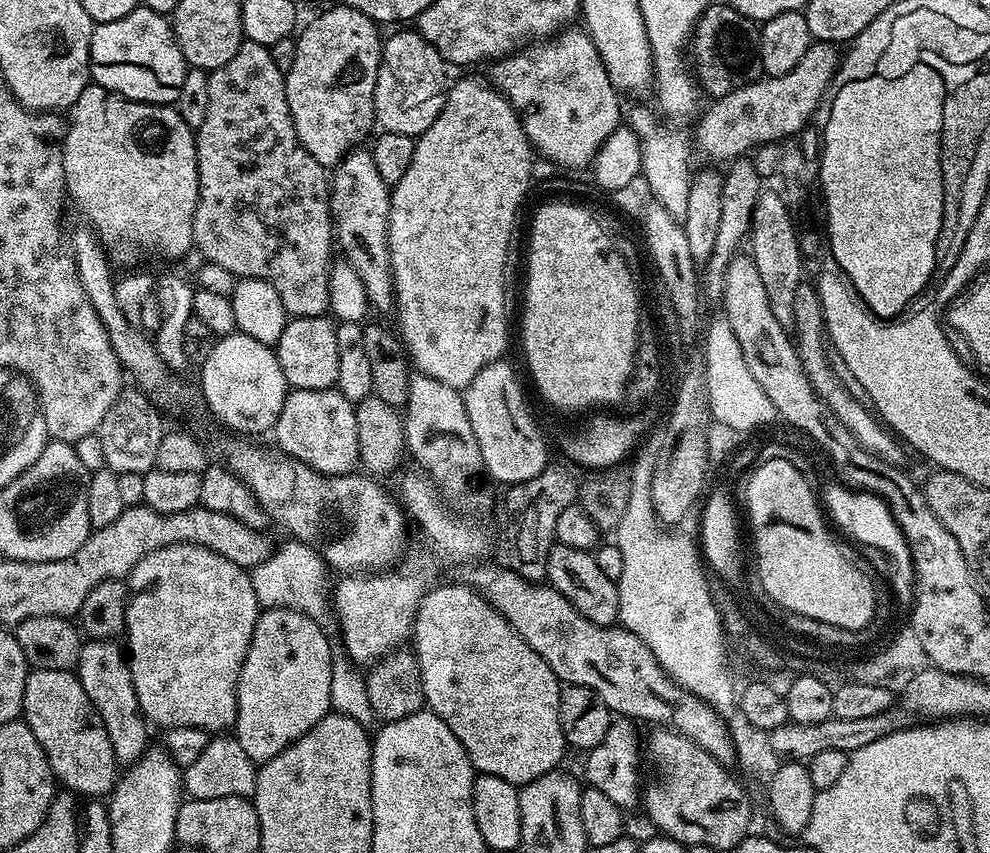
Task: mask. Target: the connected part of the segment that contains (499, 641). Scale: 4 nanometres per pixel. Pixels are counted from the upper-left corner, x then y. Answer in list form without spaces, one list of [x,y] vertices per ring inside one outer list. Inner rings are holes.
[[[463,582],[444,584],[441,588],[429,587],[425,591],[424,597],[420,599],[420,605],[416,611],[416,623],[412,625],[411,639],[416,640],[414,651],[420,667],[424,703],[438,718],[442,718],[442,722],[446,722],[446,726],[450,726],[454,738],[458,738],[458,742],[462,742],[472,767],[477,773],[494,778],[506,778],[506,782],[523,786],[534,782],[534,778],[542,778],[542,774],[555,772],[561,767],[560,759],[563,758],[564,752],[566,753],[562,722],[560,721],[561,681],[557,680],[554,670],[550,670],[550,666],[546,666],[546,662],[542,662],[540,655],[534,650],[530,650],[528,643],[516,633],[510,626],[510,622],[506,622],[506,618],[486,597]]]

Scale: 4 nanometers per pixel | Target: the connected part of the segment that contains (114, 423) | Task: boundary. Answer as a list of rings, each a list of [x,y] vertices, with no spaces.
[[[128,386],[110,406],[100,423],[99,438],[106,467],[117,474],[150,472],[156,467],[158,442],[162,442],[166,425],[160,421],[161,409],[152,403],[139,388]]]

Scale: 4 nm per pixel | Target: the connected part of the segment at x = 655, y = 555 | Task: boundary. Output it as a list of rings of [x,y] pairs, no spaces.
[[[655,455],[640,456],[630,467],[632,485],[630,502],[622,522],[618,522],[614,533],[614,543],[622,552],[622,574],[616,585],[618,606],[620,607],[619,623],[633,632],[662,666],[662,670],[676,684],[681,684],[688,692],[694,693],[699,700],[705,700],[714,711],[728,714],[738,704],[738,688],[732,685],[732,676],[728,673],[728,656],[724,653],[726,629],[722,612],[716,609],[716,600],[708,589],[708,580],[704,577],[705,565],[702,563],[701,549],[697,541],[692,540],[684,530],[669,530],[661,525],[654,514],[654,502],[650,498],[652,471],[656,465]]]

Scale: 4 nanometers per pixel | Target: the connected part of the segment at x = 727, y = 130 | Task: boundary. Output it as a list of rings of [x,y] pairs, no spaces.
[[[812,44],[803,54],[802,59],[789,74],[761,77],[748,84],[737,85],[724,96],[717,97],[708,110],[699,117],[700,124],[694,132],[694,150],[710,162],[729,164],[743,157],[748,149],[751,151],[762,144],[782,142],[799,135],[808,125],[807,122],[825,99],[827,90],[816,88],[816,47]]]

